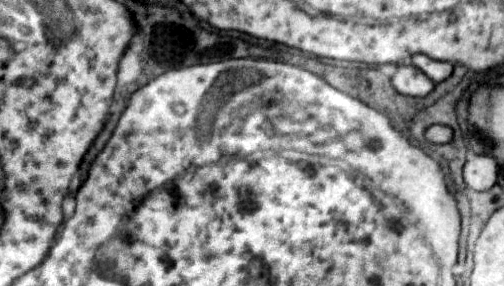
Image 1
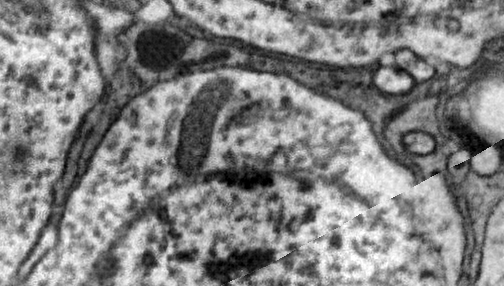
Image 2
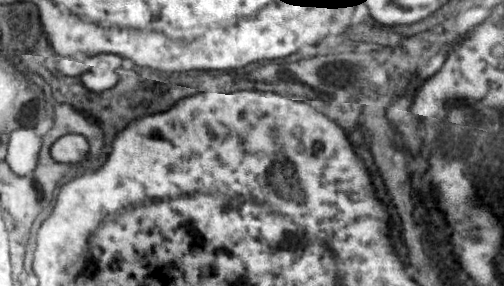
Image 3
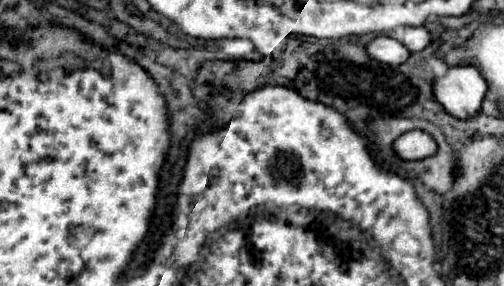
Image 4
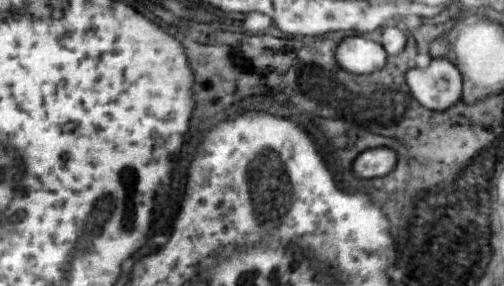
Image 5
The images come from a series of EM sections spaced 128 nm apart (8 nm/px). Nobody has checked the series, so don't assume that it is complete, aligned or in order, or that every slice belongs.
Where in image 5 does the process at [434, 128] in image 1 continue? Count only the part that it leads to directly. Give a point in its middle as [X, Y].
[376, 163]

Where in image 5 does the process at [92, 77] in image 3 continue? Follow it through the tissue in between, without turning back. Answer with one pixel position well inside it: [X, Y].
[355, 55]

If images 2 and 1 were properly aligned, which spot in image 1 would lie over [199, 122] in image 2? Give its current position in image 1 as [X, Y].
[211, 117]

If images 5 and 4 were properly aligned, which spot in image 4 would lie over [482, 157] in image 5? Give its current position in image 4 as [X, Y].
[500, 146]

